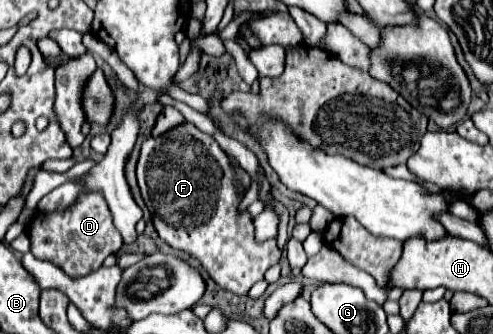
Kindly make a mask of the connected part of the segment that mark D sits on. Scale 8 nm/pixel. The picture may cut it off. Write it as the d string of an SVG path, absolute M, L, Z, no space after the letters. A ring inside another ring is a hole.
M81 193L81 197L63 211L37 211L27 225L31 239L31 253L37 259L51 261L69 277L83 277L93 269L99 269L107 255L117 253L123 245L121 233L113 225L111 211L101 193Z

